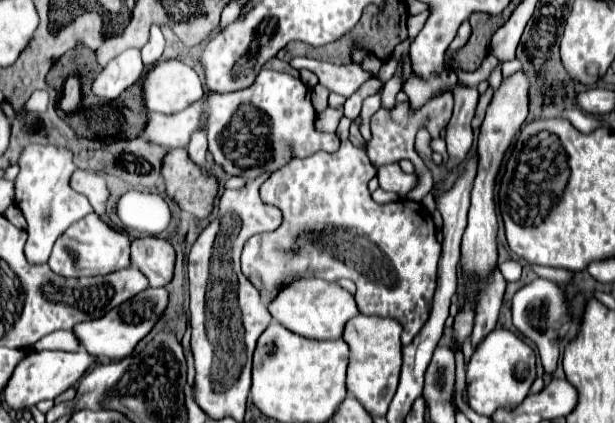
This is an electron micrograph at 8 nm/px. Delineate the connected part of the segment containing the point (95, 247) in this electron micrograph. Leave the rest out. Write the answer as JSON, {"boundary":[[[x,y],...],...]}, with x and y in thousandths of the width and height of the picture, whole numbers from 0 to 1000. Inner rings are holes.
{"boundary":[[[148,504],[132,522],[122,522],[93,570],[76,626],[102,655],[145,655],[145,650],[171,650],[213,626],[210,617],[210,579],[213,565],[203,551],[180,541],[161,508]]]}

